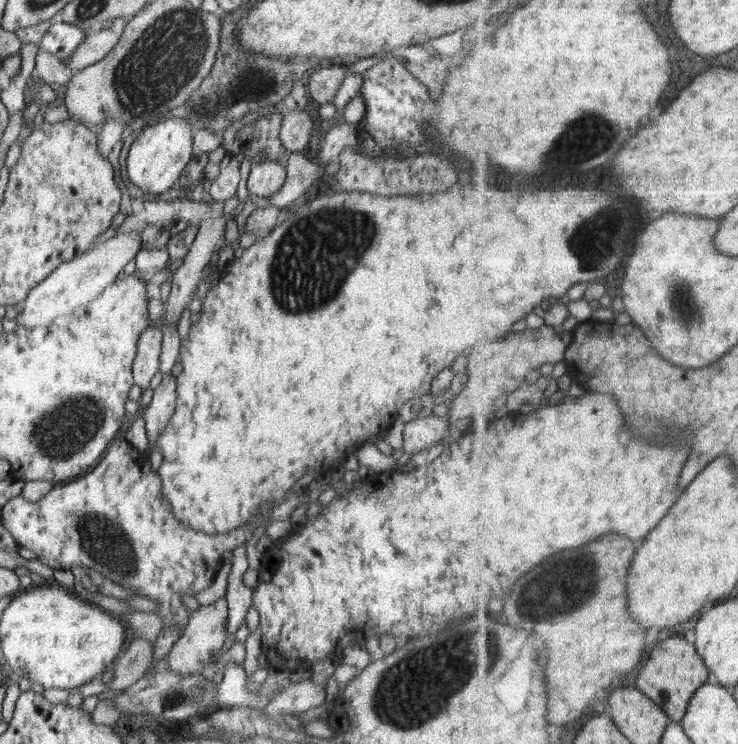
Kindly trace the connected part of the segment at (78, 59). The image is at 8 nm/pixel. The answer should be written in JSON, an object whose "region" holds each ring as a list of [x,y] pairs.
{"region":[[[131,17],[114,19],[113,25],[108,29],[88,29],[84,42],[69,54],[64,66],[78,72],[102,60],[116,46],[130,19]]]}

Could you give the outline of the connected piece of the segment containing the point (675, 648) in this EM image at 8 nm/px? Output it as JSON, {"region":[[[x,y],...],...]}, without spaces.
{"region":[[[686,638],[666,640],[660,648],[654,648],[651,656],[650,662],[640,674],[640,684],[637,686],[663,706],[675,720],[681,721],[688,714],[698,690],[715,680],[714,672],[696,644],[688,642]]]}

